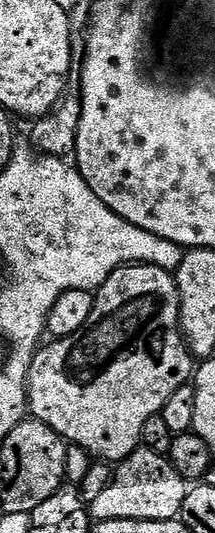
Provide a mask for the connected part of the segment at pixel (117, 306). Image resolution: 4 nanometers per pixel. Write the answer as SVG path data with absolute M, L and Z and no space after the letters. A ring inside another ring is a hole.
M146 263L136 265L126 265L119 270L113 271L102 287L98 287L95 292L91 317L87 317L87 325L79 329L79 333L68 335L66 339L53 339L50 347L42 346L37 354L33 356L33 363L29 367L29 382L27 384L27 411L32 418L39 420L43 425L47 425L53 432L60 435L66 444L82 447L85 451L90 451L97 461L104 461L110 465L116 465L121 460L126 459L131 452L138 450L143 433L143 425L151 417L161 414L163 405L175 393L175 389L186 386L194 378L195 360L193 354L187 349L185 338L181 332L181 302L179 301L179 289L177 280L170 272L152 267Z

